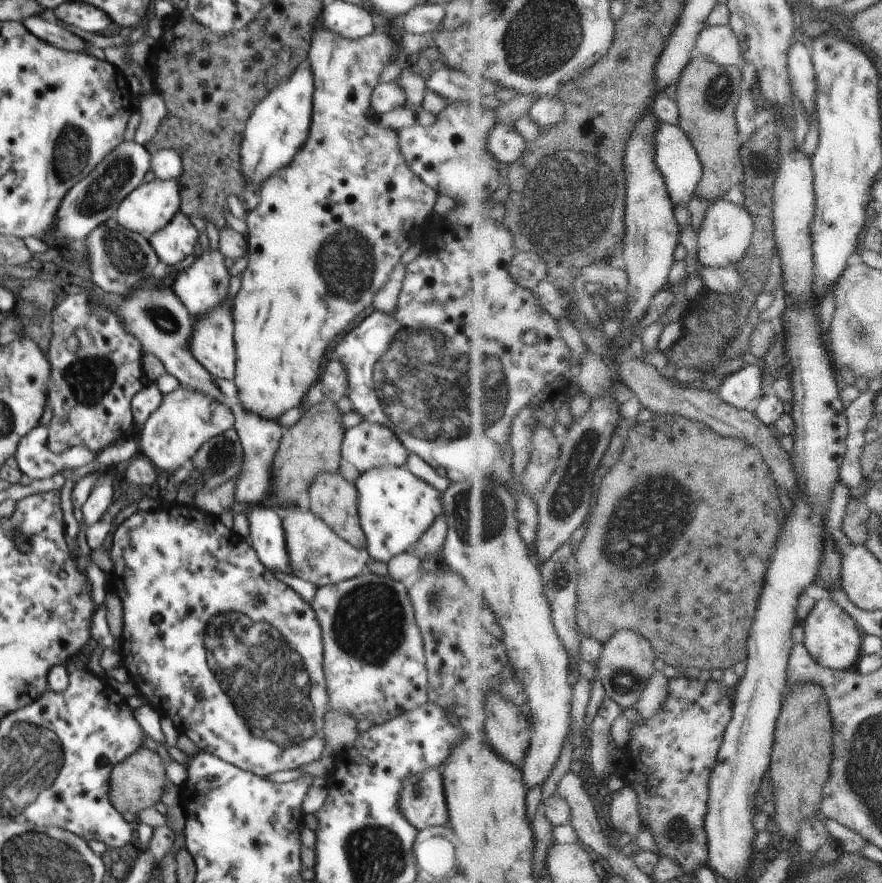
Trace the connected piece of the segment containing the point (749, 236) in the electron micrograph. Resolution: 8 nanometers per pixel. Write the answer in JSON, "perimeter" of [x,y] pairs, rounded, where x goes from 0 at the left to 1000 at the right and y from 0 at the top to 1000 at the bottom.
{"perimeter":[[[823,224],[807,231],[793,260],[793,291],[800,302],[825,304],[836,300],[854,279],[858,253],[854,242],[844,233]]]}

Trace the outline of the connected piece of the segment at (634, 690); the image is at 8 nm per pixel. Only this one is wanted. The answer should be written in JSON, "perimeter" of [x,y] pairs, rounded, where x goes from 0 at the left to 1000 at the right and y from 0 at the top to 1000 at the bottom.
{"perimeter":[[[721,712],[702,713],[687,729],[679,747],[679,760],[689,786],[707,802],[715,803],[731,787],[737,769],[744,761],[745,735],[740,727]]]}

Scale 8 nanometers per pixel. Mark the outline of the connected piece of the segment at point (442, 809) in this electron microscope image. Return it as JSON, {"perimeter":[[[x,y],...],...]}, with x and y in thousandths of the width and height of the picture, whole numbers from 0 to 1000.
{"perimeter":[[[494,869],[480,873],[478,881],[471,889],[471,900],[465,904],[460,913],[454,915],[469,938],[476,941],[485,937],[508,933],[501,875]]]}

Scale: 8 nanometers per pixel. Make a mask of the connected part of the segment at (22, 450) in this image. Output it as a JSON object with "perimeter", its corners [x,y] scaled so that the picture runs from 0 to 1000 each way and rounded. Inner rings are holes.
{"perimeter":[[[41,481],[23,497],[17,520],[24,535],[35,542],[59,541],[71,532],[93,530],[109,518],[109,513],[95,504],[82,507],[76,514],[62,513],[54,507],[53,484]]]}

